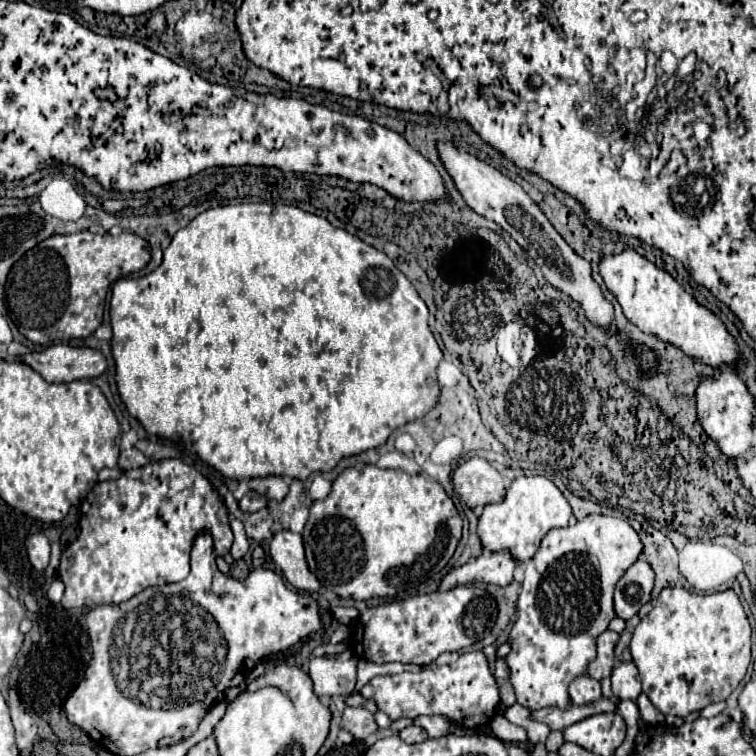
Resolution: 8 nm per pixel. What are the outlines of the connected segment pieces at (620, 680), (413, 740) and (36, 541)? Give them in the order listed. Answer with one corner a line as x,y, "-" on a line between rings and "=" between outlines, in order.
619,662
611,672
613,694
621,700
637,700
641,694
641,678
633,662
=
409,726
405,730
399,732
401,740
407,742
407,744
419,744
419,742
425,742
427,736
425,736
425,730
421,726
=
36,532
28,537
27,556
35,570
45,570
49,566
49,540
43,532

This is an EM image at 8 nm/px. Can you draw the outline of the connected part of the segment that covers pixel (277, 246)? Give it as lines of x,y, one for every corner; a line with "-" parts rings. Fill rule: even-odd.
253,202
253,204
225,204
225,206
213,206
205,212
201,212
199,216
195,216
185,228
177,230
177,234
173,236
171,244
167,246
167,250
163,252
163,262
159,264
159,268
155,268
151,274
147,276
132,278
131,276
123,277
121,280
117,280
111,288
111,304
109,304
109,318
111,318
111,328
113,328
113,338
111,338
111,352
113,352
113,358
115,358
115,364
117,364
117,388
119,388
119,394
121,394
121,400
125,402
127,410
131,416
135,416
143,428
149,432
149,434
157,434
161,438
169,438
169,440
175,440
175,442
185,442
189,446
195,448
195,452
207,462
211,464
215,470
219,470
223,476
227,478
235,478
235,480
249,480
253,476
291,476
291,478
297,478
297,480
307,480
313,472
327,472
327,470
333,470
335,464
345,458
345,456
353,456
353,454
359,454
359,452
365,452
365,450
371,450
371,448
377,448
381,444
387,442
387,438
391,436
391,432
411,420
417,420
417,418
423,418
435,404
437,404
437,398
439,398
439,384
437,384
437,374
435,374
435,368
437,364
441,362
443,354
439,352
439,344
435,342
435,336
433,332
429,330
429,324
427,324
427,318
429,318
429,310
425,306
425,302
417,296
415,288
411,286
411,282
401,274
401,270
395,268
393,260
369,246
367,242
359,240
357,236
349,234
347,230
341,230
341,228
335,228
327,218
321,218
321,216
315,216
315,214
309,214
297,206
287,206
287,204
267,204
267,202

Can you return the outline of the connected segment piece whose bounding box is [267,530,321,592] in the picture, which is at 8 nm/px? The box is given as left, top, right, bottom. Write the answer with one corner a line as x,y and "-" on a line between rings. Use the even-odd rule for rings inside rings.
279,530
269,538
267,544
273,562
283,570
289,584
293,584
297,590
309,590
309,592
317,592
321,588
317,584
317,578
309,572
305,564
301,534
295,534
291,530

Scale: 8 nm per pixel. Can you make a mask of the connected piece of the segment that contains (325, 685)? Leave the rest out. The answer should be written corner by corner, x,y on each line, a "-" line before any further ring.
345,650
339,656
321,656
309,662
309,676
317,696
349,696
355,688
357,656

